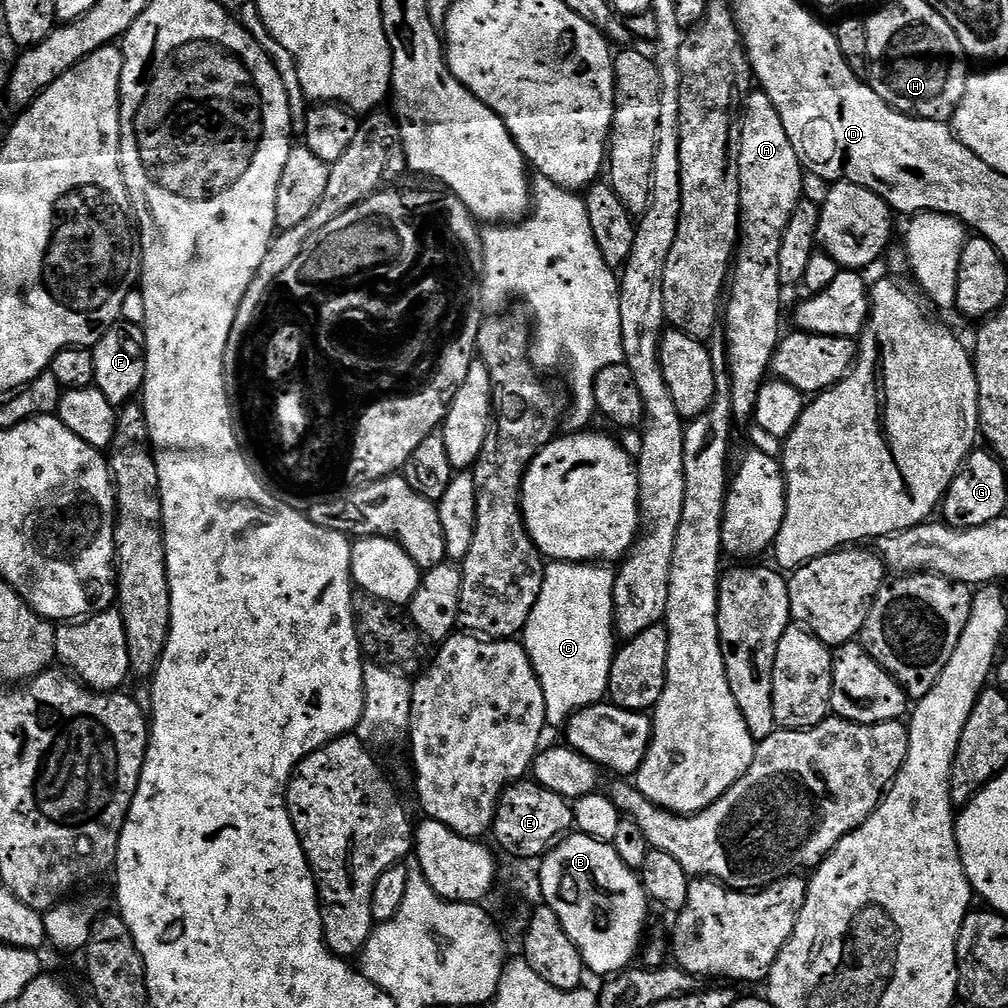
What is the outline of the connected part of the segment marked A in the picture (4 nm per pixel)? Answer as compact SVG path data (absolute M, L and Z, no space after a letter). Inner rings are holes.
M762 90L749 92L742 109L738 150L740 239L722 316L723 325L728 326L726 375L730 381L732 414L737 421L753 419L759 390L769 379L774 350L782 339L778 252L782 250L782 234L805 195L804 176L805 169L798 154L794 154L794 146L790 146L786 126L782 126L774 102Z

